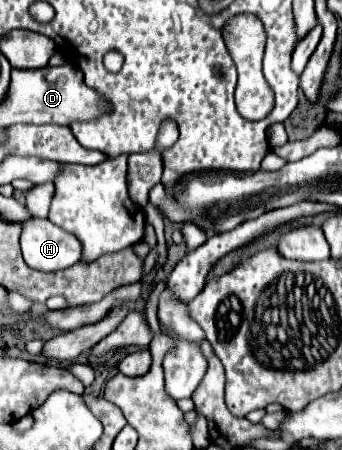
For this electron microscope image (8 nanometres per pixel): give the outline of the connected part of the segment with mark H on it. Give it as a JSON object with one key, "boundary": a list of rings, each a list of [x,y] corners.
{"boundary":[[[30,218],[22,222],[20,246],[26,264],[42,272],[64,270],[76,264],[82,256],[78,238],[46,218]]]}

